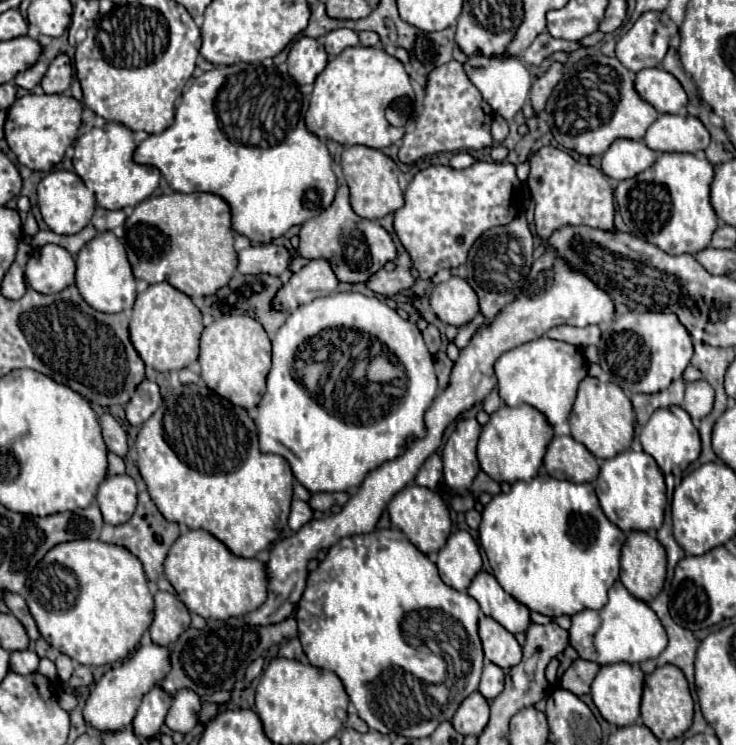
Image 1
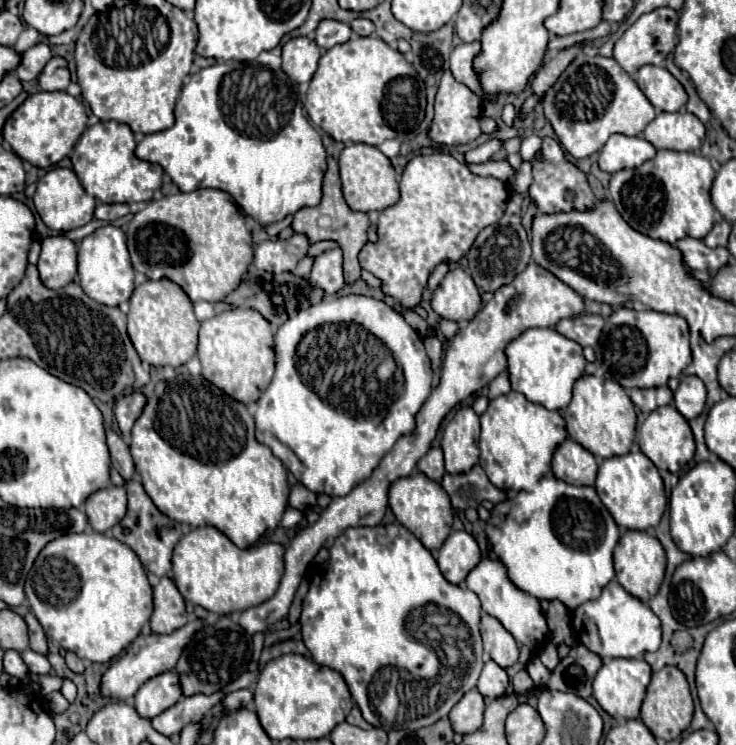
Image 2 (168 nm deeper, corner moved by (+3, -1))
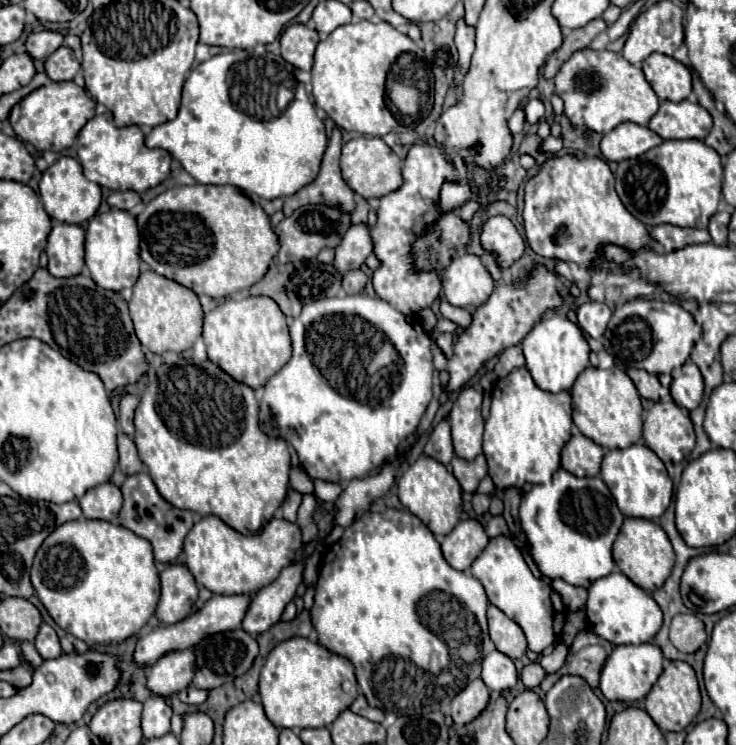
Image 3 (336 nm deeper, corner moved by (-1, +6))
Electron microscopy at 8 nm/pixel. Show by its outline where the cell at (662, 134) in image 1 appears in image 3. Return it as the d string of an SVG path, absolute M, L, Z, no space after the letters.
M688 100L682 102L660 102L660 110L650 120L654 130L664 140L704 140L712 128L712 116L700 104Z

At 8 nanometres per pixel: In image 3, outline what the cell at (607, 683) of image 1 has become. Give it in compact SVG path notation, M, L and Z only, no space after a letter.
M644 642L638 646L614 646L600 676L600 690L608 700L620 700L620 702L642 700L662 674L662 662L664 654L652 642Z

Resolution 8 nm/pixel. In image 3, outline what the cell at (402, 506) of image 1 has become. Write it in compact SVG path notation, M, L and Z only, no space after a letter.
M426 454L420 456L416 462L412 462L406 472L398 478L398 498L400 502L416 514L436 536L452 532L452 528L460 520L462 512L462 488L456 482L454 474L448 472L448 468L434 458L428 458Z

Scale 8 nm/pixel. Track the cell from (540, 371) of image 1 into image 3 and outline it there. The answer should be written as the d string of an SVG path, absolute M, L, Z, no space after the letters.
M552 314L548 318L542 318L522 340L522 350L526 356L526 366L534 378L534 382L548 392L562 392L570 390L578 374L590 366L588 354L590 346L582 334L582 330L568 320L566 316Z

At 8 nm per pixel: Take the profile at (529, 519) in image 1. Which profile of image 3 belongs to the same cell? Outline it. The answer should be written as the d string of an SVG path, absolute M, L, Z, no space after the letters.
M560 468L550 484L536 484L528 494L524 494L520 504L520 522L528 536L528 542L532 544L532 558L546 578L562 578L568 584L588 588L594 580L612 572L612 544L616 540L616 534L620 532L624 516L600 476L578 478Z

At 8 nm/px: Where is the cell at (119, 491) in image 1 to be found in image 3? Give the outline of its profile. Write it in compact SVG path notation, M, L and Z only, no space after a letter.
M118 486L114 488L92 488L78 500L82 514L86 518L96 520L116 520L120 508L122 508L122 492Z

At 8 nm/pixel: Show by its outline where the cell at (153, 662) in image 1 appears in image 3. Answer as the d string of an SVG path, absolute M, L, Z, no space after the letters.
M214 594L210 600L212 602L204 602L192 616L180 620L178 624L172 624L172 626L166 626L166 628L158 628L158 630L152 630L150 634L144 634L138 640L138 644L136 644L136 652L134 652L136 662L146 666L146 664L156 662L160 656L168 654L172 650L196 646L196 642L200 642L208 634L218 634L218 632L224 632L224 630L240 628L242 620L244 620L244 614L248 610L248 604L250 604L250 596L246 596L246 594L230 594L230 596Z

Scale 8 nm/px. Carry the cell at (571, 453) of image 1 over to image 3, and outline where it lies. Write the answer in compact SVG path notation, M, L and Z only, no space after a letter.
M574 434L562 450L562 468L576 476L598 476L602 458L602 446L598 446L584 434Z

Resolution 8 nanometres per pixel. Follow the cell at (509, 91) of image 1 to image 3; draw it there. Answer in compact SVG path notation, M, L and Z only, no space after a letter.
M464 18L456 22L456 48L460 54L458 70L464 74L470 66L470 48L474 48L474 26L468 26Z

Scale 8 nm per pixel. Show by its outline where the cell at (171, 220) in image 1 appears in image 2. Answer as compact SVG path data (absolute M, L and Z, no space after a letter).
M198 189L192 193L176 193L156 201L148 201L142 211L138 211L126 229L128 251L132 257L132 267L144 273L148 279L170 279L180 285L192 301L222 301L230 291L234 291L252 263L252 239L244 227L244 213L232 201L232 197L218 189Z

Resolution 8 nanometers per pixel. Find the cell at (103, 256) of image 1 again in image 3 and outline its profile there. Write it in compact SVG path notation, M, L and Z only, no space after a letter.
M110 208L90 220L86 230L86 266L92 280L106 290L120 292L122 288L134 286L140 274L140 234L136 218L128 210Z

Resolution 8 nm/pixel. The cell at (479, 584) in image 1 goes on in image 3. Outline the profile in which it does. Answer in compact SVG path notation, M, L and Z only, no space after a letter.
M506 536L490 538L484 552L470 566L470 574L482 582L488 594L488 600L522 628L530 650L542 654L544 648L556 644L554 610L552 610L552 600L550 600L552 588L544 578L538 578L532 574L530 566L524 560L522 550L510 538Z

